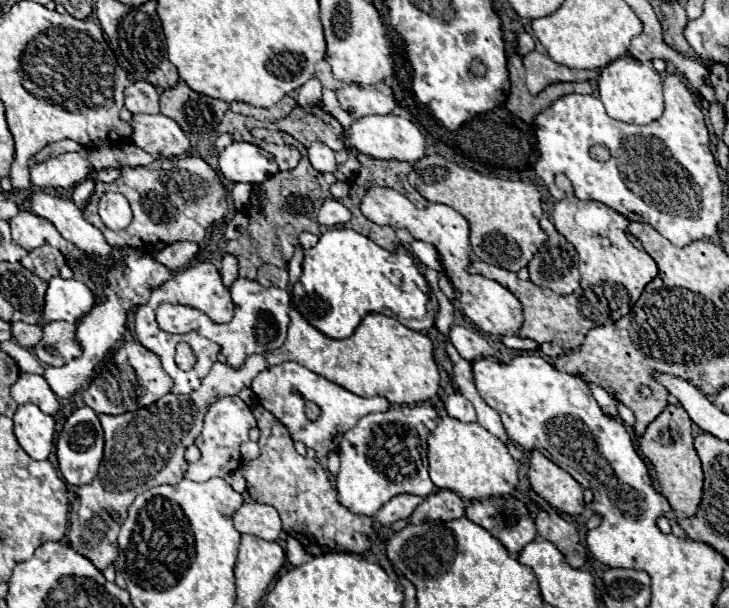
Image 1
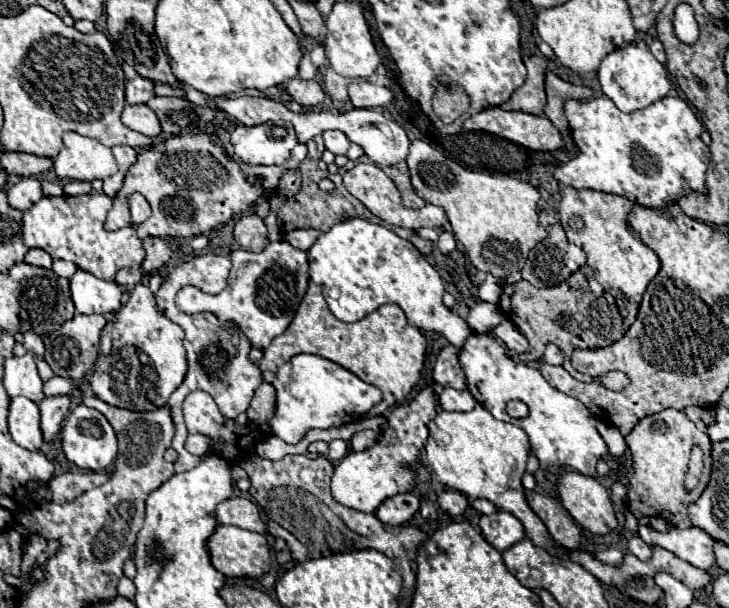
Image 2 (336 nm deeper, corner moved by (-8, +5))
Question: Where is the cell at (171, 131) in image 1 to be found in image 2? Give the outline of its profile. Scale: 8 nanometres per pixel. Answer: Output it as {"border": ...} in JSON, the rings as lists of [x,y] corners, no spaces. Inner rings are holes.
{"border":[[[127,105],[123,109],[123,123],[129,129],[135,129],[149,137],[157,137],[161,133],[161,123],[155,111],[147,105]]]}

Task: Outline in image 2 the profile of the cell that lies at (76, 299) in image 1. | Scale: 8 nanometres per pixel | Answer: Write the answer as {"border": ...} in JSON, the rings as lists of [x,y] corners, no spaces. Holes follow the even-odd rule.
{"border":[[[77,269],[71,277],[71,299],[77,313],[111,313],[121,305],[121,287]]]}

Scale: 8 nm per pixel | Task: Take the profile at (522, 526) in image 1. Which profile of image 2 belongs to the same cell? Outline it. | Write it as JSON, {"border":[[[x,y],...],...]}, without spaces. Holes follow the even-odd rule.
{"border":[[[499,511],[493,515],[481,515],[479,527],[483,537],[499,551],[505,551],[515,543],[519,543],[521,539],[525,539],[523,523],[505,511]]]}

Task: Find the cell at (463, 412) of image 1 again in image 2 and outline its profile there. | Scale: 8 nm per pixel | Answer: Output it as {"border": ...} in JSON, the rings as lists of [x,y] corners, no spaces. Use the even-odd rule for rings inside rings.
{"border":[[[445,387],[443,393],[439,395],[439,405],[445,411],[473,411],[477,401],[473,399],[473,395],[467,389],[457,391],[457,389]]]}

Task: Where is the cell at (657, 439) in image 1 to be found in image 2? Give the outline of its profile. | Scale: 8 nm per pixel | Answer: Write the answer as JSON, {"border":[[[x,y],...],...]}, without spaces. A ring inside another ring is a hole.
{"border":[[[665,409],[661,413],[641,419],[635,429],[625,437],[633,461],[633,477],[629,481],[629,511],[635,517],[663,517],[667,523],[685,529],[691,527],[687,507],[697,501],[707,487],[711,475],[711,441],[701,427],[687,419],[683,411]],[[691,449],[703,449],[703,475],[693,491],[685,489],[685,475],[689,471]]]}

